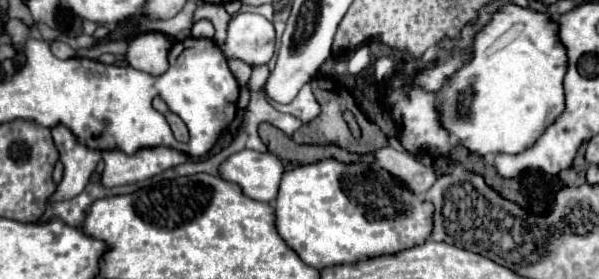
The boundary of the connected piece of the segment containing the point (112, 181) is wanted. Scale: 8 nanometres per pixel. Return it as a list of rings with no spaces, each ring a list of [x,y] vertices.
[[[146,147],[142,151],[136,151],[134,155],[110,149],[102,153],[102,159],[106,165],[102,173],[102,183],[104,187],[114,187],[150,179],[170,167],[186,163],[188,155],[174,151],[172,147]]]

